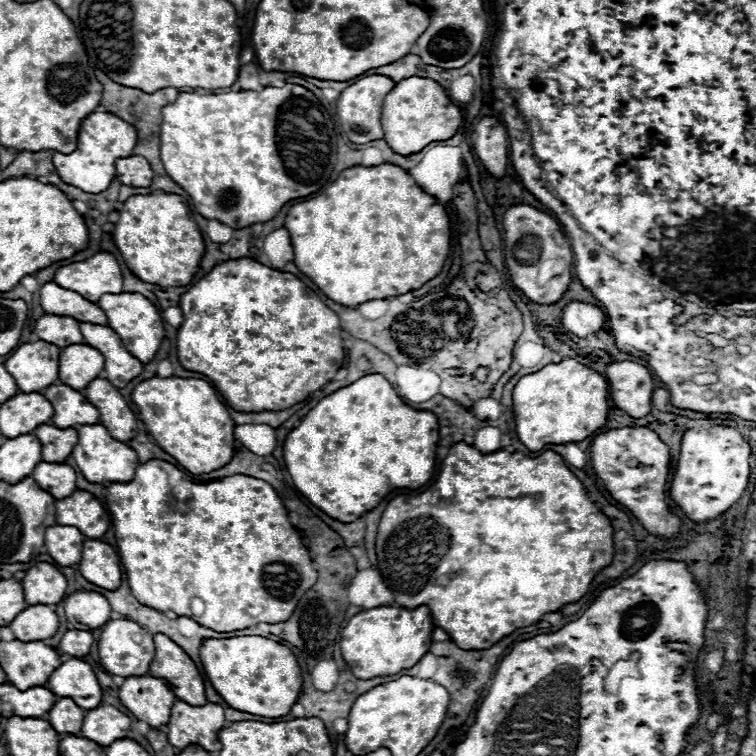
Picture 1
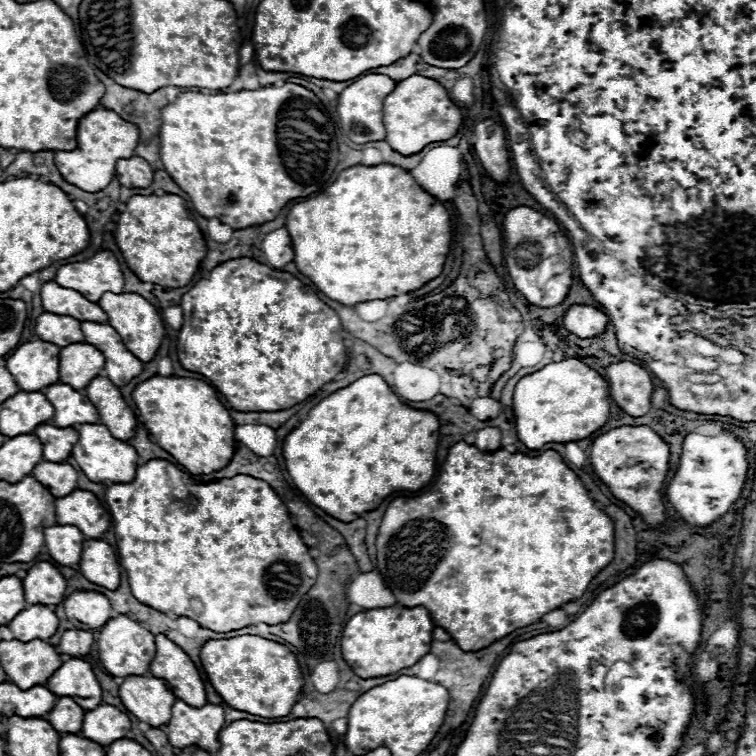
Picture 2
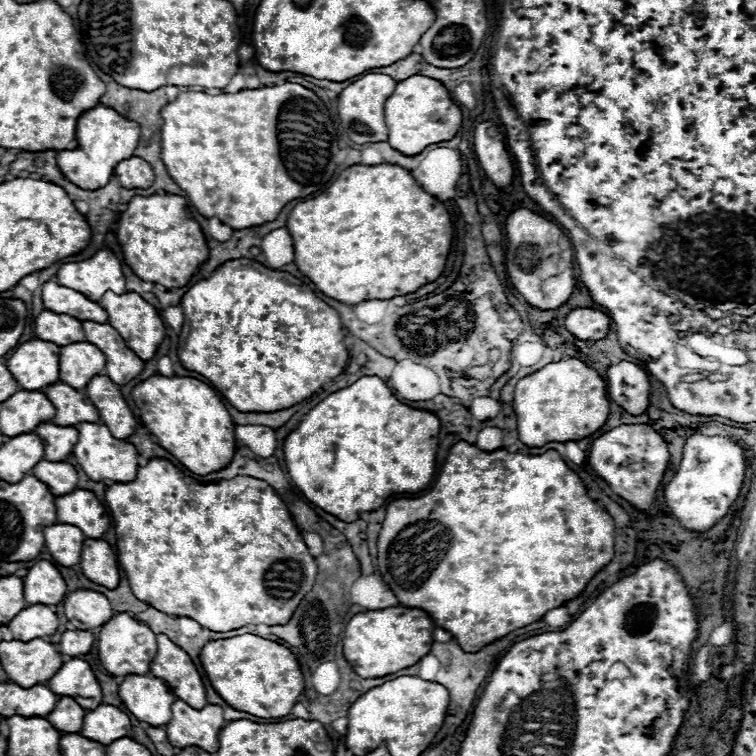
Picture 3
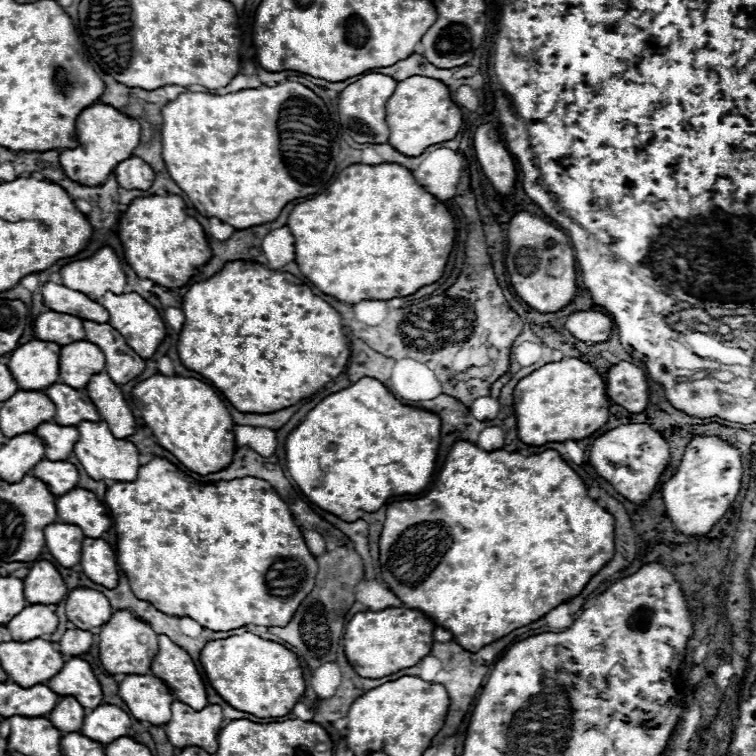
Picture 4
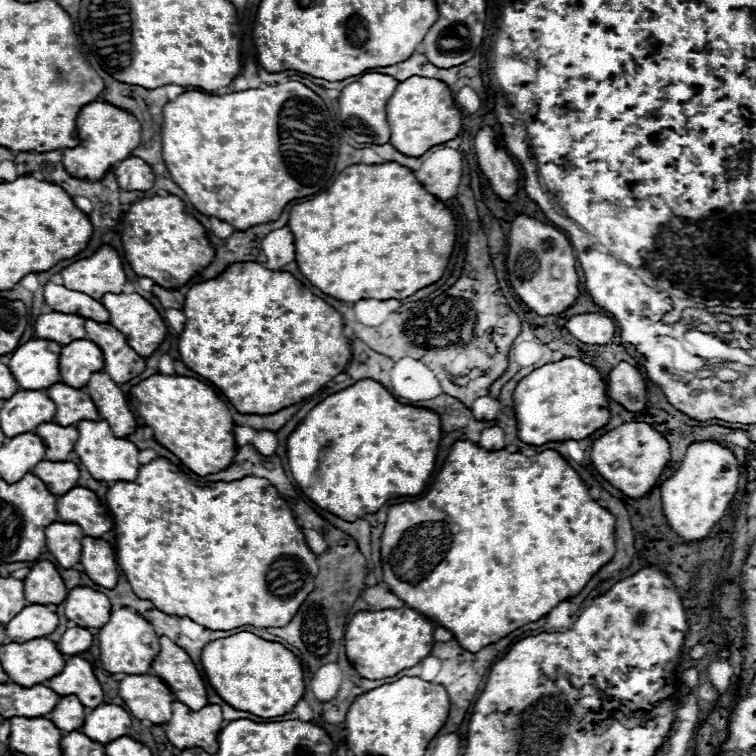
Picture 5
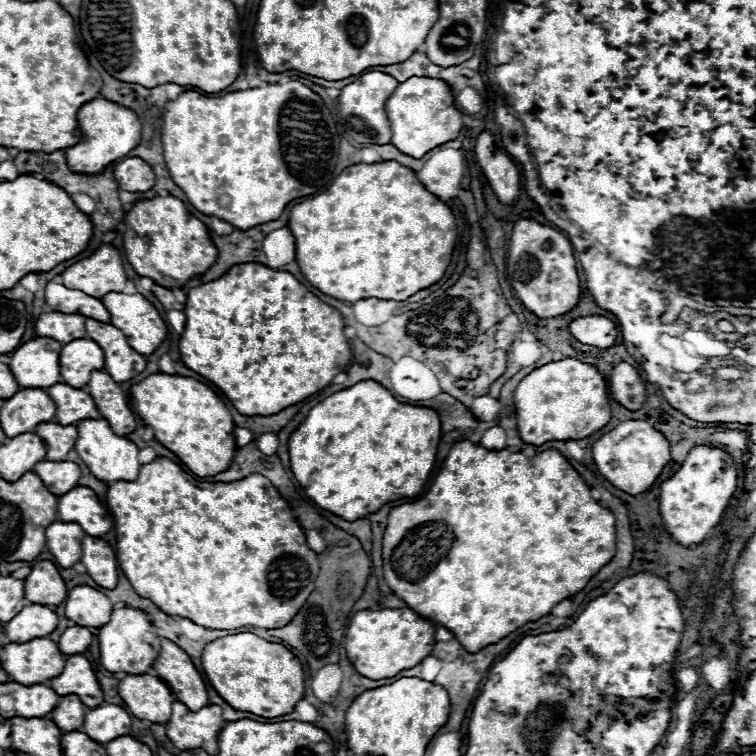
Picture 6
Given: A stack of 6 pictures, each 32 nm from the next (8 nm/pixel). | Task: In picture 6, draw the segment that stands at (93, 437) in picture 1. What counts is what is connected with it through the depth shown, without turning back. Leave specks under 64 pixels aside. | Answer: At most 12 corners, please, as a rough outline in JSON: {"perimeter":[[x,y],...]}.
{"perimeter":[[80,420],[74,450],[104,482],[136,480],[138,446]]}

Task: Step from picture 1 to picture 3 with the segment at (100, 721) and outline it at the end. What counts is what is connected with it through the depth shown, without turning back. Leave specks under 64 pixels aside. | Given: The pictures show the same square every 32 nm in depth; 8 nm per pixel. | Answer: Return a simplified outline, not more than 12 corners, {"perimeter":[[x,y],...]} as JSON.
{"perimeter":[[110,704],[86,712],[80,734],[100,744],[126,736],[130,718]]}

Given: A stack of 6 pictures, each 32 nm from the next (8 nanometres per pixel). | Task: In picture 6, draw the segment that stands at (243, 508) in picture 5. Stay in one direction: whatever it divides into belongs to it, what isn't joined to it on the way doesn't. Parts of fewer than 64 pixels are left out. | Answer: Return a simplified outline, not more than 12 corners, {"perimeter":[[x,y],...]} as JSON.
{"perimeter":[[142,464],[106,492],[138,596],[282,628],[320,574],[260,474]]}

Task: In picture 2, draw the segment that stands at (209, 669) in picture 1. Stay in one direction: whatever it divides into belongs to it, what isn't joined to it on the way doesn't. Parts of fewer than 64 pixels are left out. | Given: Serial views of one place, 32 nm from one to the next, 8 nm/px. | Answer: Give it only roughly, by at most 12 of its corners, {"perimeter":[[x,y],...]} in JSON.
{"perimeter":[[208,640],[200,660],[234,710],[288,716],[304,678],[286,646]]}

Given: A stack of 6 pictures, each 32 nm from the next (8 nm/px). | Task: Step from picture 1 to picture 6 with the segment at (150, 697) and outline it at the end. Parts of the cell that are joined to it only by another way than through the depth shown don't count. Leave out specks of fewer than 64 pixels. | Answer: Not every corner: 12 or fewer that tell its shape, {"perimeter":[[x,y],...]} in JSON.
{"perimeter":[[126,674],[118,692],[140,720],[170,720],[172,692],[150,674]]}

